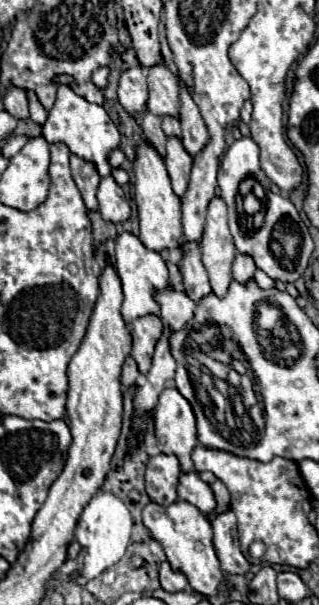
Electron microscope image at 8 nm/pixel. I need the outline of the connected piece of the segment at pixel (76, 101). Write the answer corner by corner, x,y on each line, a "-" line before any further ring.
61,85
57,91
57,101
53,109
49,111
47,123
43,125
41,137
47,143
67,143
69,149
79,155
85,161
91,161
101,177
111,175
111,165
109,165
109,153
121,145
121,135
115,127
115,123
109,119
107,111
101,105
87,103
83,97
71,91
71,87

